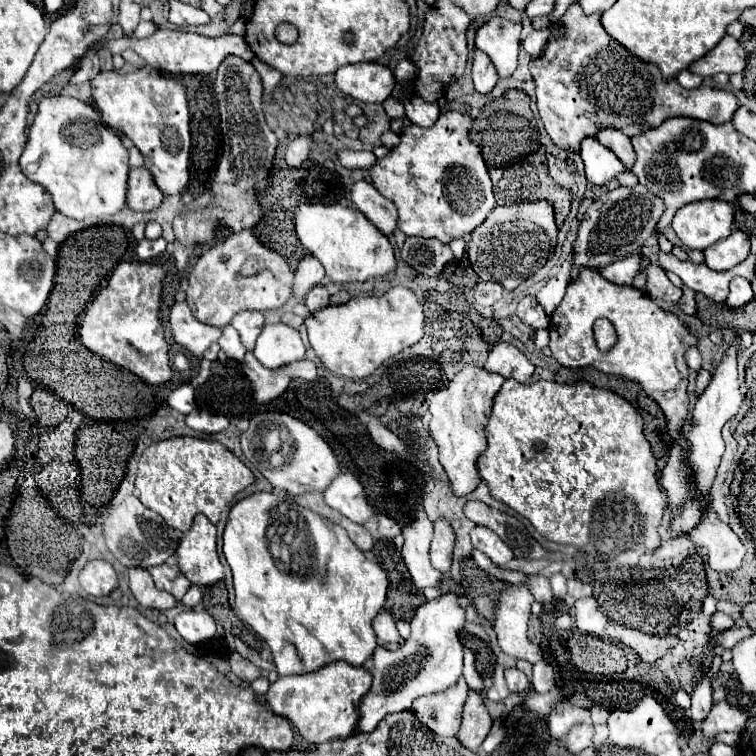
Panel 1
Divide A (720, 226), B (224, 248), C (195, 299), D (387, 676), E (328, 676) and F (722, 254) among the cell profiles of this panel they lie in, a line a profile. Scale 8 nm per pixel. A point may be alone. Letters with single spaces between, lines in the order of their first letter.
A
B C
D
E
F

